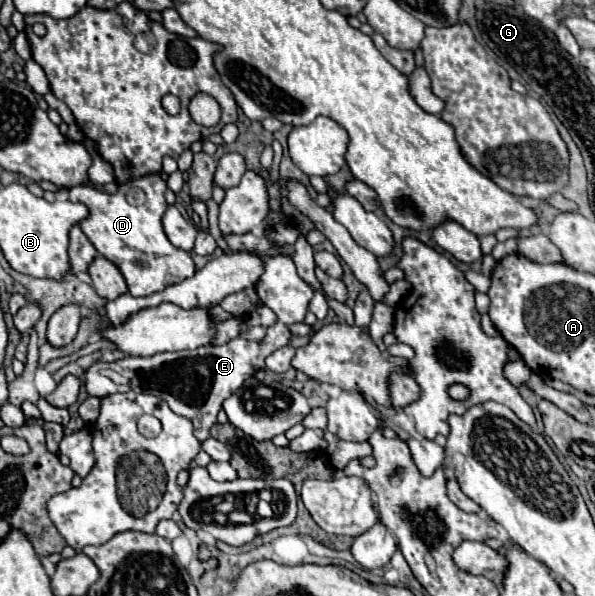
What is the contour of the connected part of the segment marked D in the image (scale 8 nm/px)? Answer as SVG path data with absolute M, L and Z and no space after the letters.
M158 172L118 184L114 194L100 188L70 188L68 200L84 204L90 212L78 226L96 246L96 250L120 268L132 296L162 292L166 286L170 286L170 280L172 284L178 284L196 272L190 254L172 246L162 228L162 214L168 206L164 200L164 190L166 182Z

